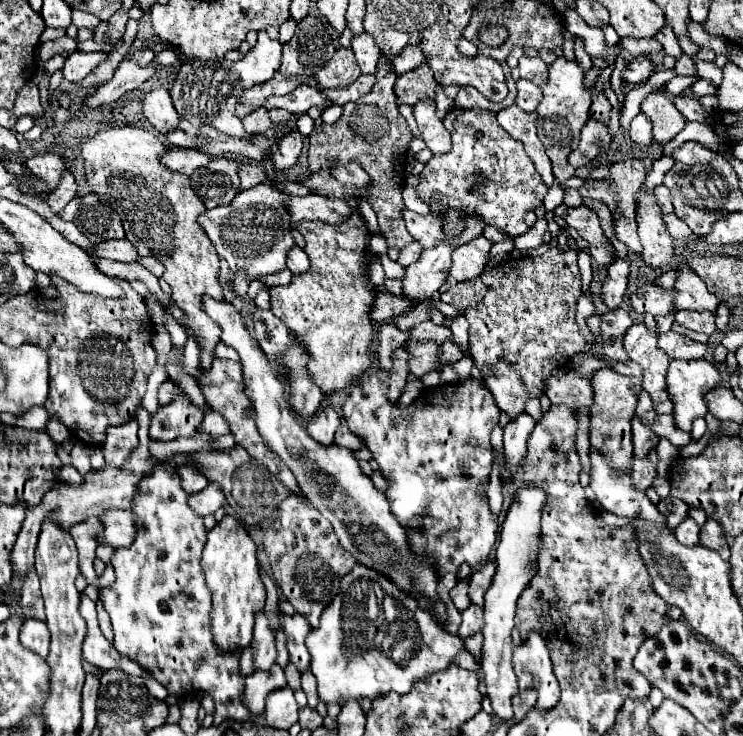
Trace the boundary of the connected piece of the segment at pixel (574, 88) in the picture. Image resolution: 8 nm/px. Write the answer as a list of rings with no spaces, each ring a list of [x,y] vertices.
[[[564,57],[556,59],[550,65],[550,77],[548,77],[546,85],[542,87],[542,93],[544,93],[544,99],[540,101],[540,105],[536,109],[538,137],[546,145],[546,153],[552,161],[552,167],[554,167],[552,171],[554,171],[558,185],[566,191],[566,181],[574,175],[574,167],[570,167],[566,157],[574,147],[578,147],[580,129],[588,121],[588,109],[592,103],[592,95],[584,87],[584,69],[578,65],[578,61],[568,61]]]

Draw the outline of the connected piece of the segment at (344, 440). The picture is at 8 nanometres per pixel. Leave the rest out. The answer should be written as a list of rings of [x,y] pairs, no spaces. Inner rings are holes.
[[[344,417],[340,419],[340,429],[338,429],[338,435],[336,435],[334,443],[336,443],[336,445],[342,445],[342,447],[348,447],[348,449],[352,449],[352,451],[364,447],[364,443],[362,443],[354,433],[350,433],[348,423],[346,423]]]

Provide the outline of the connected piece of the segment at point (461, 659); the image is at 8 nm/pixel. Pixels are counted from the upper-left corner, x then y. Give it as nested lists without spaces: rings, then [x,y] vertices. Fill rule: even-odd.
[[[467,651],[460,653],[456,659],[454,659],[454,663],[463,669],[474,671],[477,673],[479,677],[478,690],[480,693],[485,696],[486,695],[486,685],[484,682],[484,673],[481,667],[476,663],[474,657]]]

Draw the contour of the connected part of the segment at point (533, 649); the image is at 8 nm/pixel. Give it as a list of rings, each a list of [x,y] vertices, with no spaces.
[[[530,631],[526,639],[514,649],[514,671],[518,675],[520,687],[538,689],[538,709],[550,709],[558,703],[558,681],[552,673],[552,661],[546,639],[540,633]]]

